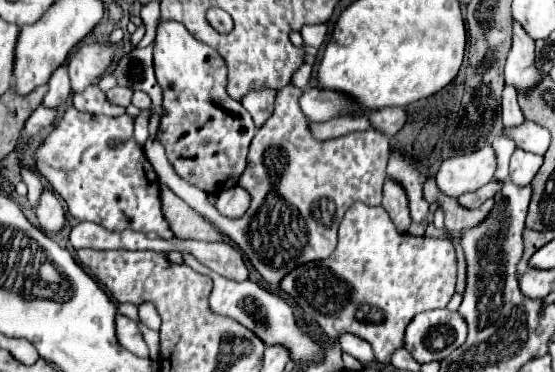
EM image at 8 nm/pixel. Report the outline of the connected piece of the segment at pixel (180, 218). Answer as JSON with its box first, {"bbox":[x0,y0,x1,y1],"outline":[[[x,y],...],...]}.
{"bbox":[160,186,224,242],"outline":[[[160,186],[162,214],[176,238],[182,240],[204,240],[204,242],[222,242],[224,236],[198,212],[194,212],[182,198],[178,198],[168,186]]]}

